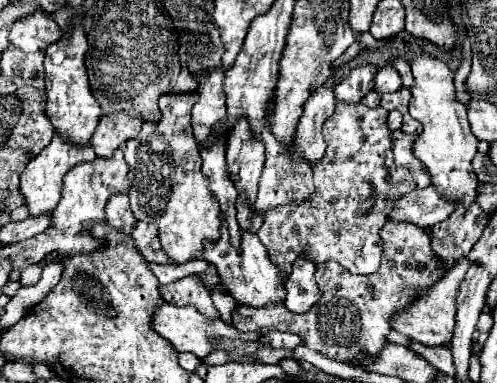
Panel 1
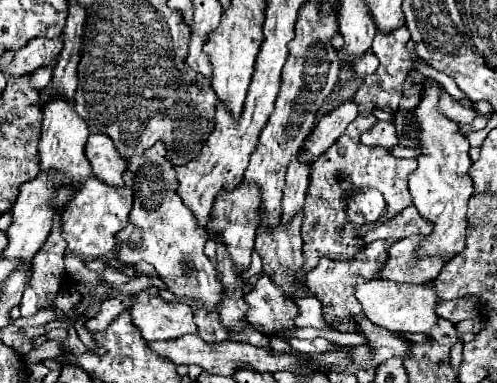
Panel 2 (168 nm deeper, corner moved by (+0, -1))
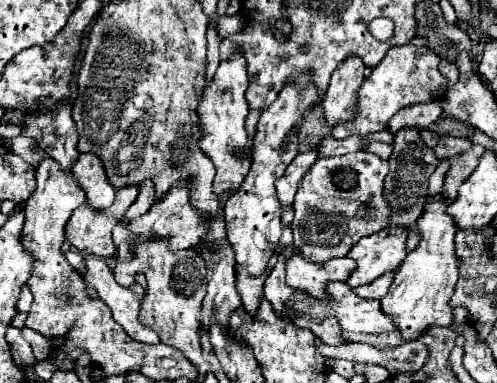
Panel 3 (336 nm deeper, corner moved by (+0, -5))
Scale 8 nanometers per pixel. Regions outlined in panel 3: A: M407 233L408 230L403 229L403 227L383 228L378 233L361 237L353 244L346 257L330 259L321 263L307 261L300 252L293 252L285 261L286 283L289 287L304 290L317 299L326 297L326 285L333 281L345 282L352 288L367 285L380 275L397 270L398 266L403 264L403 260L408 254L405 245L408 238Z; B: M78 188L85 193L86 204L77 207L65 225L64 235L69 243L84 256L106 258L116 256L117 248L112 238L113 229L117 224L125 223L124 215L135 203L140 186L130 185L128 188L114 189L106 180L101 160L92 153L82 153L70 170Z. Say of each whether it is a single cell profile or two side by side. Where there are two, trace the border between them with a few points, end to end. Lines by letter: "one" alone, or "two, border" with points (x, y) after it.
A: two, border (347, 256), (353, 261), (354, 265), (345, 281)
B: two, border (116, 190), (111, 204), (103, 210), (93, 211), (86, 203)

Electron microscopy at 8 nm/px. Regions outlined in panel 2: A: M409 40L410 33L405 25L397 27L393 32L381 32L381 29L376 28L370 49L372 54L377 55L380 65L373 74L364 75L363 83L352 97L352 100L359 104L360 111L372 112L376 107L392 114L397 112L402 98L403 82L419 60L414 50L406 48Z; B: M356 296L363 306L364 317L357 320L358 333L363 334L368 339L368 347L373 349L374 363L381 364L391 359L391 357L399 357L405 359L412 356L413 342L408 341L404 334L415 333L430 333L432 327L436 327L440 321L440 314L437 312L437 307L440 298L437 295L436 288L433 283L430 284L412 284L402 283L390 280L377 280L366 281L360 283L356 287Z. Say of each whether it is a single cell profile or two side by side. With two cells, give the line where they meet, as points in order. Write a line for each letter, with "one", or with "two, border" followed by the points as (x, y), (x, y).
A: one
B: two, border (364, 317), (366, 316), (375, 324), (384, 326), (394, 332), (399, 332), (402, 335)

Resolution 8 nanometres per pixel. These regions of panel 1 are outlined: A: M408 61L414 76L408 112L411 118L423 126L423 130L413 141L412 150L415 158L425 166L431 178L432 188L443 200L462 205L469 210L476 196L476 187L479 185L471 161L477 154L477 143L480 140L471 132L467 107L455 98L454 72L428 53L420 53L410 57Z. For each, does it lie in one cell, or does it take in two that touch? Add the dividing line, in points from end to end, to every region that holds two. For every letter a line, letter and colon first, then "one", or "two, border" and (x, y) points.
A: one

